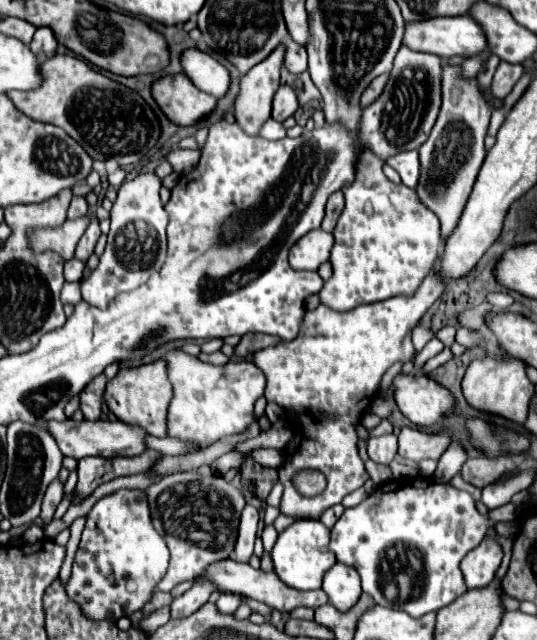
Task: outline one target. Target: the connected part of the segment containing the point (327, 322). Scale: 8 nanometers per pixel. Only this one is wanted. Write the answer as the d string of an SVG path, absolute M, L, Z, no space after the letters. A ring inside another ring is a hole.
M434 266L414 296L396 296L382 302L358 306L350 312L334 312L320 304L316 310L306 310L304 328L300 328L300 336L296 336L296 340L280 342L272 348L264 348L252 354L252 362L266 374L266 392L264 392L266 402L278 404L280 408L292 412L294 418L290 420L294 436L284 446L284 462L278 468L278 476L284 486L282 504L280 504L282 514L298 520L308 520L308 518L318 520L330 506L340 504L346 494L358 490L370 478L368 472L364 470L364 462L358 456L356 426L360 424L362 414L376 400L384 372L394 362L398 360L408 362L414 356L410 332L418 324L422 314L442 296L444 286L446 280L440 276L440 272ZM302 468L314 468L326 476L328 486L320 496L306 498L292 486L292 476Z

